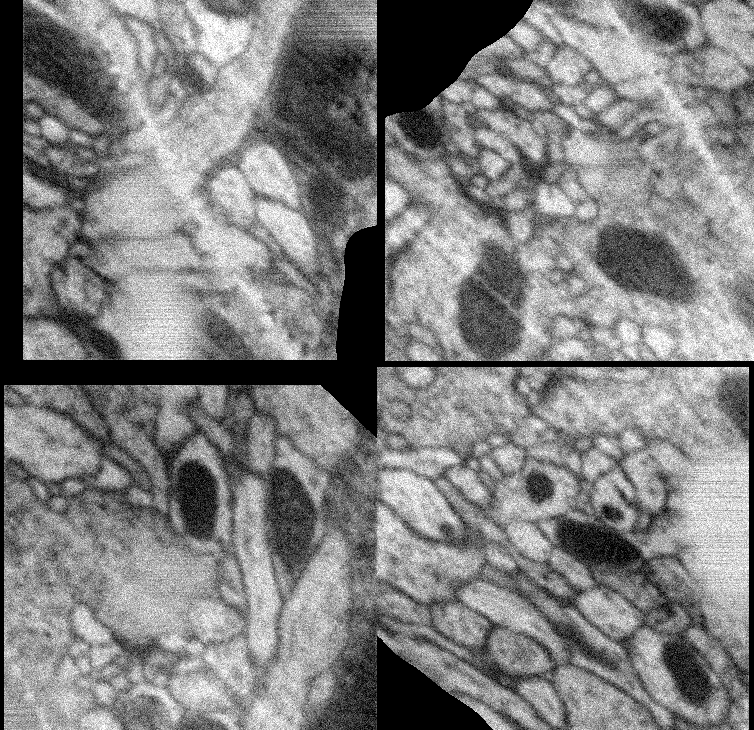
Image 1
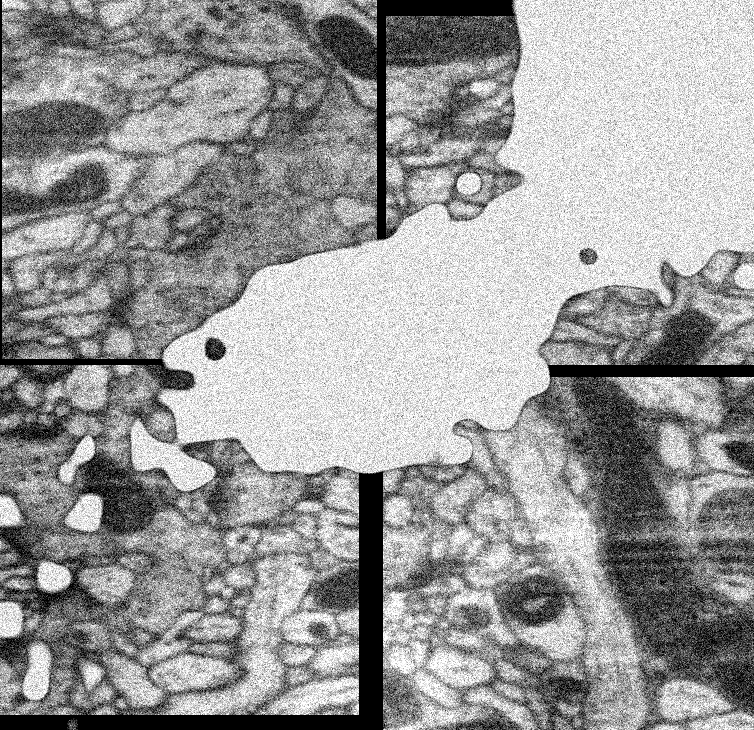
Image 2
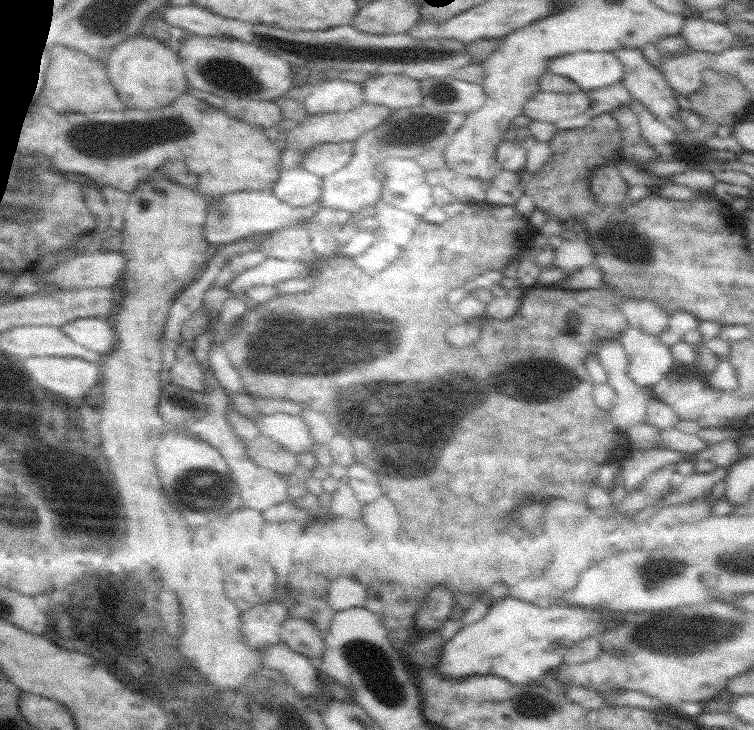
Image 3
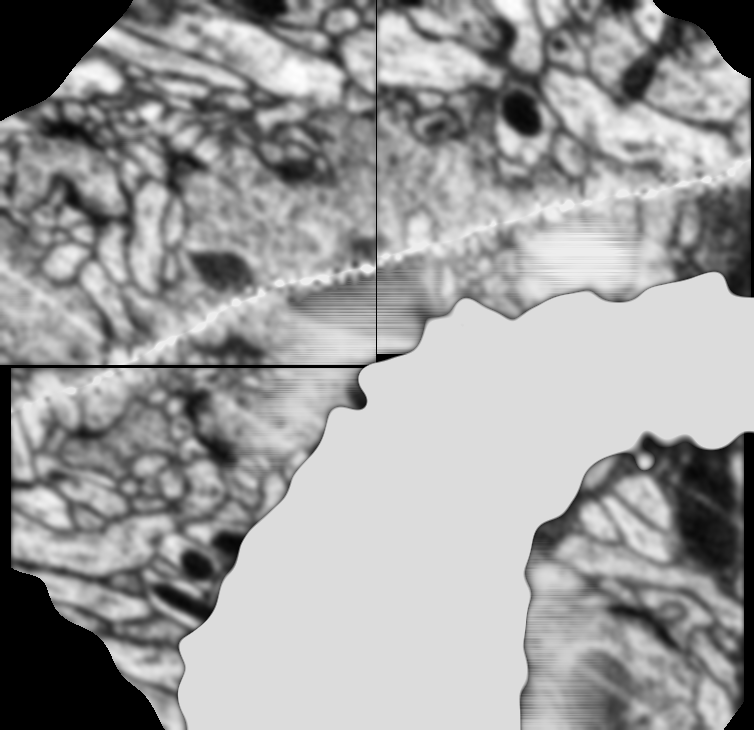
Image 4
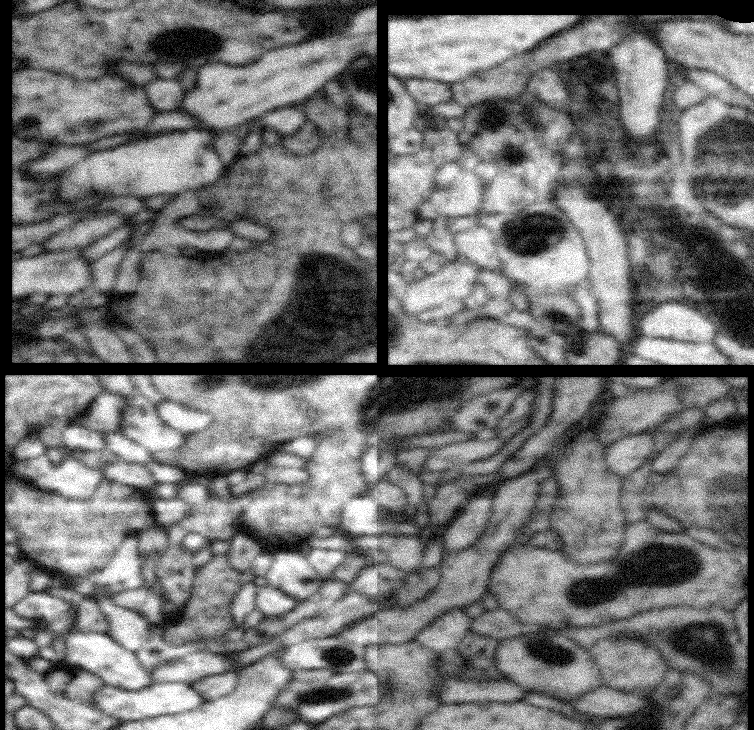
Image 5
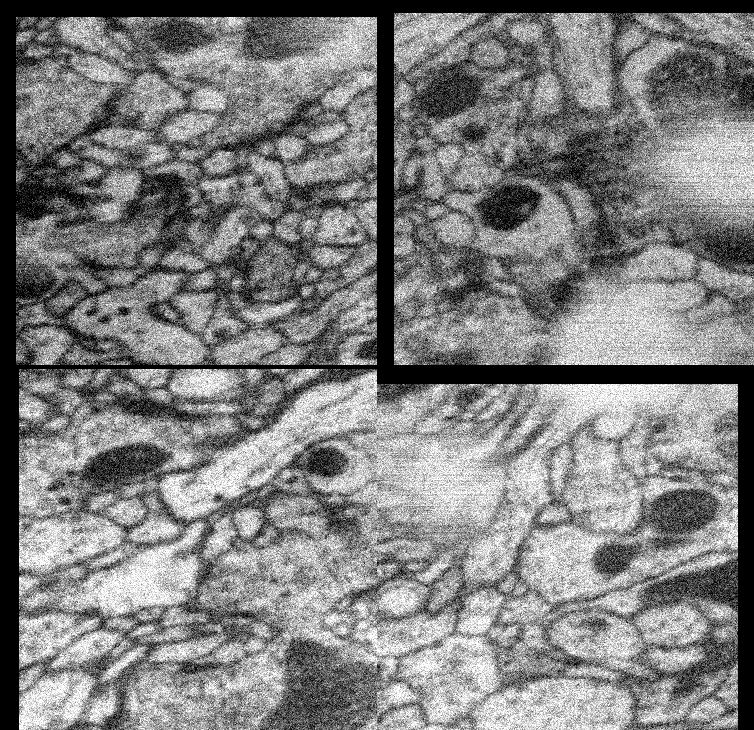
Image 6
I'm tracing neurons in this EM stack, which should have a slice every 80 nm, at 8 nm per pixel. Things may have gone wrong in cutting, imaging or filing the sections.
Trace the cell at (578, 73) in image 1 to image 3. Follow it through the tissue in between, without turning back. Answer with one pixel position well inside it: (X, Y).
(702, 505)

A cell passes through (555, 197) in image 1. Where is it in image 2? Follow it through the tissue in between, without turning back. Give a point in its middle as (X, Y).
(87, 386)

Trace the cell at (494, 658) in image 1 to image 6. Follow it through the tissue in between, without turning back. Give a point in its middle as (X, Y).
(456, 674)

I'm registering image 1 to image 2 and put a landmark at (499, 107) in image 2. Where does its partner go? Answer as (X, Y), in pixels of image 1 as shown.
(47, 148)

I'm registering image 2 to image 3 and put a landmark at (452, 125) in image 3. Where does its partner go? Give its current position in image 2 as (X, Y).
(304, 600)

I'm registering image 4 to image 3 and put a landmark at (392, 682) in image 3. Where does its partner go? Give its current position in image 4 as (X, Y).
(514, 77)

